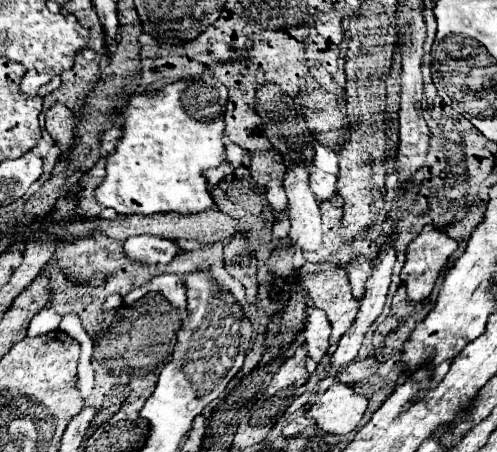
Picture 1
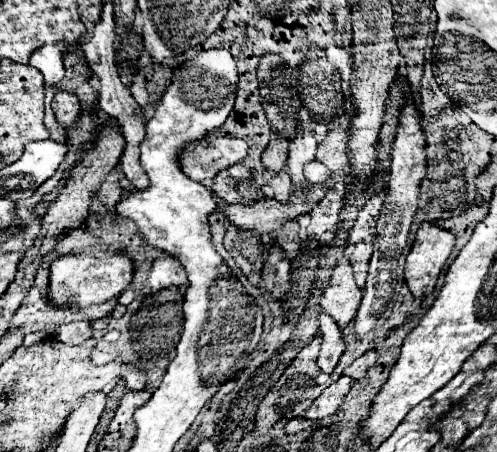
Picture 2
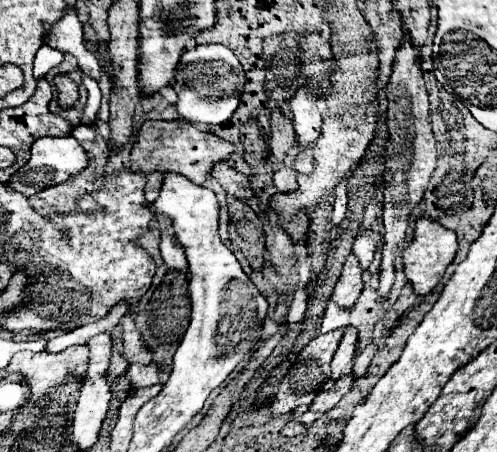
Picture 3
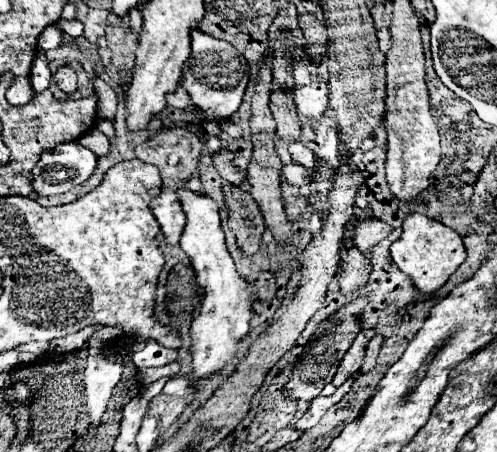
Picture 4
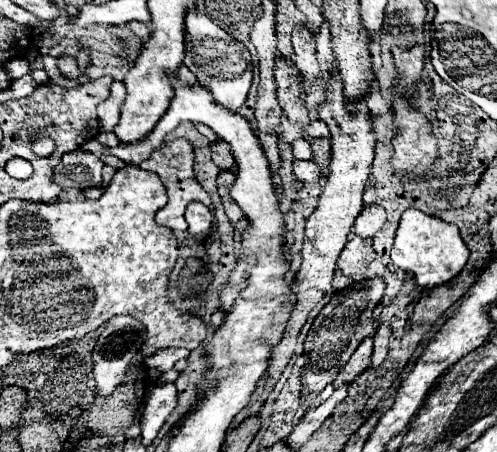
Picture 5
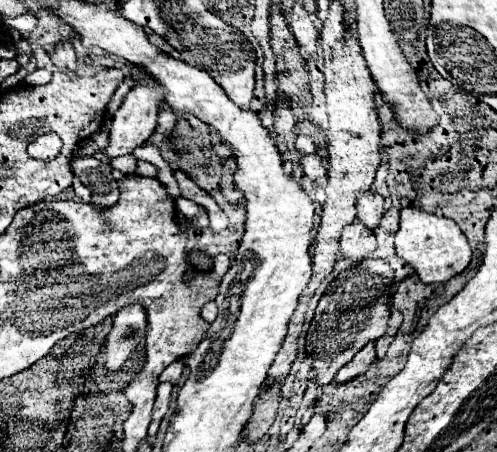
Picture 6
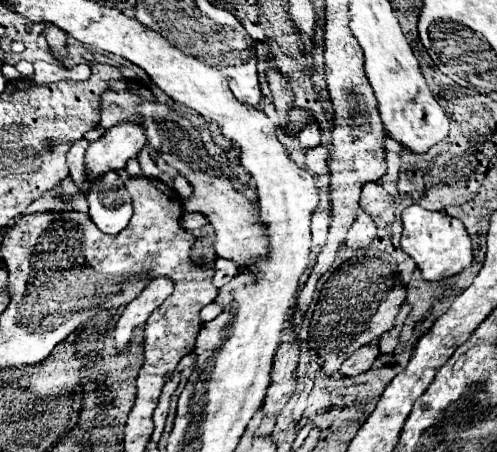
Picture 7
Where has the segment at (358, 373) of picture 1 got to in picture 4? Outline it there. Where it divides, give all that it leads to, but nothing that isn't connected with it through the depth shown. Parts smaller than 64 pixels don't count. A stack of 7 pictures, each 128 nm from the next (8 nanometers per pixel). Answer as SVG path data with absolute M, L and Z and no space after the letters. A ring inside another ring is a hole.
M376 334L370 342L368 342L368 348L366 348L366 354L364 354L364 364L360 368L360 372L370 372L376 364L376 358L378 358L378 352L380 352L380 344L382 344L382 336Z

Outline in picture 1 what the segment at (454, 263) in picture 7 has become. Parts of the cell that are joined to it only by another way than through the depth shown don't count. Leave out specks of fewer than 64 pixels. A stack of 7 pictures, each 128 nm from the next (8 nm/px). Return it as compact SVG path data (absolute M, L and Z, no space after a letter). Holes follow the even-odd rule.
M428 226L424 228L406 250L406 264L400 272L412 302L422 302L430 296L448 256L456 250L456 240L444 232Z

